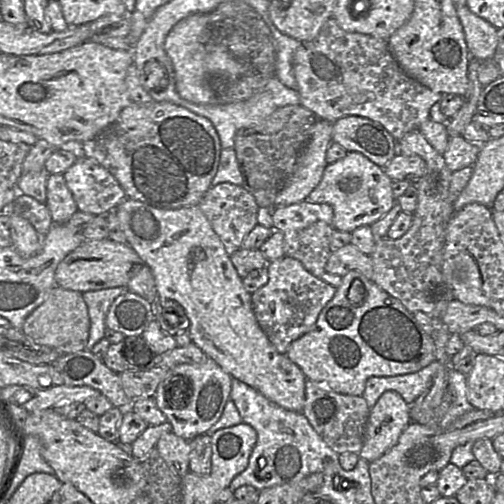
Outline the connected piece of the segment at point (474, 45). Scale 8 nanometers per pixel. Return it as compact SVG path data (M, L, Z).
M467 5L457 9L471 59L491 61L498 44L497 29L477 16Z

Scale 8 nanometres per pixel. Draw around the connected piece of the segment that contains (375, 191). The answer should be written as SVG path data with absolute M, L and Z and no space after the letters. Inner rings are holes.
M348 152L342 159L326 166L319 184L305 200L329 204L334 213L334 230L351 233L358 227L376 222L392 208L396 201L392 193L392 181L383 167L360 153Z

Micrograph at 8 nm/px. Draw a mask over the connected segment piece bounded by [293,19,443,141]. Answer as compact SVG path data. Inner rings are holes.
M333 19L327 21L318 36L302 42L295 53L293 74L301 106L312 111L318 119L335 122L347 116L360 116L380 123L397 141L417 129L429 118L431 107L443 94L434 92L409 76L397 63L387 40L342 30Z

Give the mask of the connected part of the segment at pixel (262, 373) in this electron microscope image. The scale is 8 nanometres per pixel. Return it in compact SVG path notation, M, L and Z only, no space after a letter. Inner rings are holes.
M125 198L115 209L127 243L153 272L157 299L165 298L178 302L190 320L189 333L197 345L223 371L254 388L269 401L294 412L302 412L305 398L305 382L301 369L286 354L280 354L260 328L253 312L251 294L243 285L230 256L220 238L199 206L178 209L159 209Z

